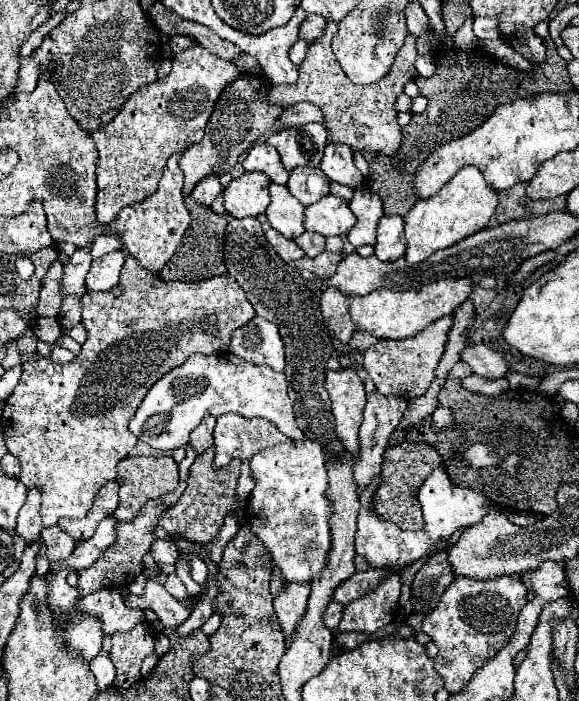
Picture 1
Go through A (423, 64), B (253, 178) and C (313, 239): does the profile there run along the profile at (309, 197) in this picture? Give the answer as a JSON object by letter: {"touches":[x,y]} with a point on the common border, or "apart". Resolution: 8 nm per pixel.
{"A":"apart","B":"apart","C":"apart"}

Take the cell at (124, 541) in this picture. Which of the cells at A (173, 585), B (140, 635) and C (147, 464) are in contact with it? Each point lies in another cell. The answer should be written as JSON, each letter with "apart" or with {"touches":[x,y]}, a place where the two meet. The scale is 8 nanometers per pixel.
{"A":"apart","B":"apart","C":{"touches":[138,513]}}

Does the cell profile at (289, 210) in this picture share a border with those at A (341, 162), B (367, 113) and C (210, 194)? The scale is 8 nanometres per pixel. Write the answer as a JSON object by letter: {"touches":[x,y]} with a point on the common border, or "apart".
{"A":"apart","B":"apart","C":"apart"}

